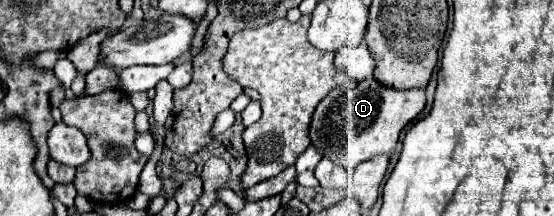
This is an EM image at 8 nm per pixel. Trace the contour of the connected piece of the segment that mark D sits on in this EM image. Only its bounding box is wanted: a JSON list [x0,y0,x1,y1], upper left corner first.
[310,78,426,172]

